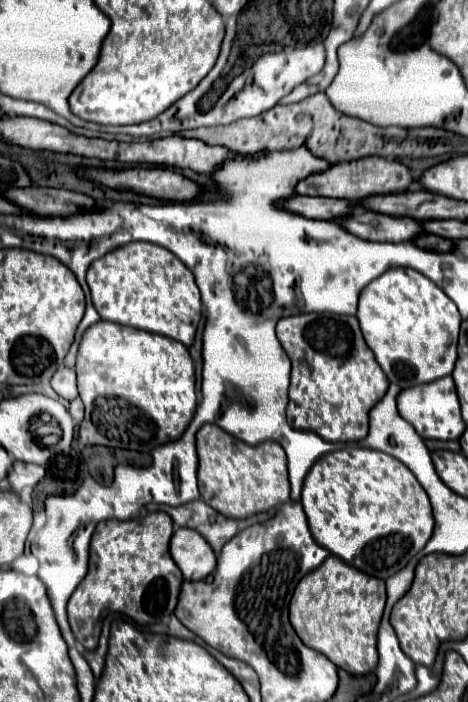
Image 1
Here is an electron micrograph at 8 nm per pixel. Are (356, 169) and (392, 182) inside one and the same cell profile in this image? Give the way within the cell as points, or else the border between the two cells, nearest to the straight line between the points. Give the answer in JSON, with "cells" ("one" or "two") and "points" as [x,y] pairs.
{"cells":"one","points":[[392,178]]}

